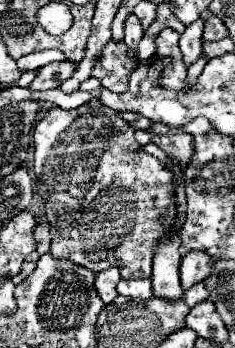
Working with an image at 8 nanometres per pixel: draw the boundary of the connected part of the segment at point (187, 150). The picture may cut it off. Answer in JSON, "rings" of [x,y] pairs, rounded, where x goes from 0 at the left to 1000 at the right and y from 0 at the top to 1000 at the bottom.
{"rings":[[[723,385],[723,391],[664,391],[647,397],[664,420],[681,420],[706,448],[774,477],[800,477],[826,448],[826,397],[809,385]]]}

